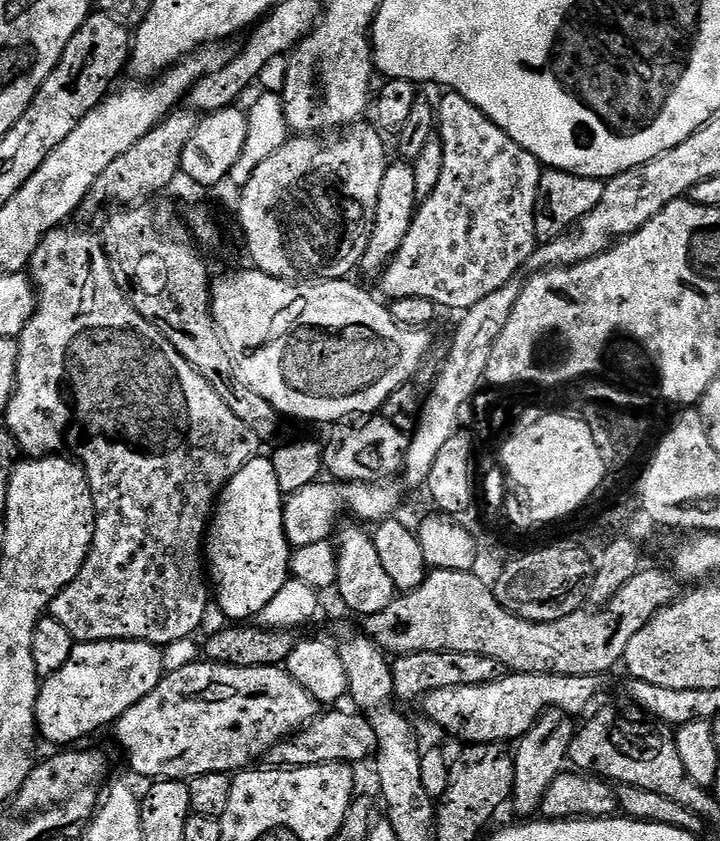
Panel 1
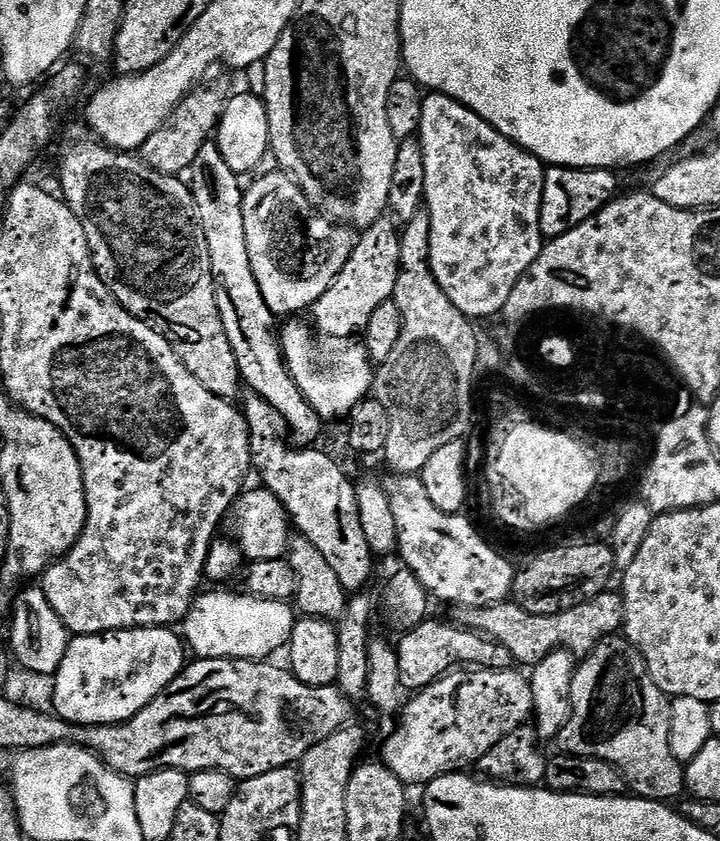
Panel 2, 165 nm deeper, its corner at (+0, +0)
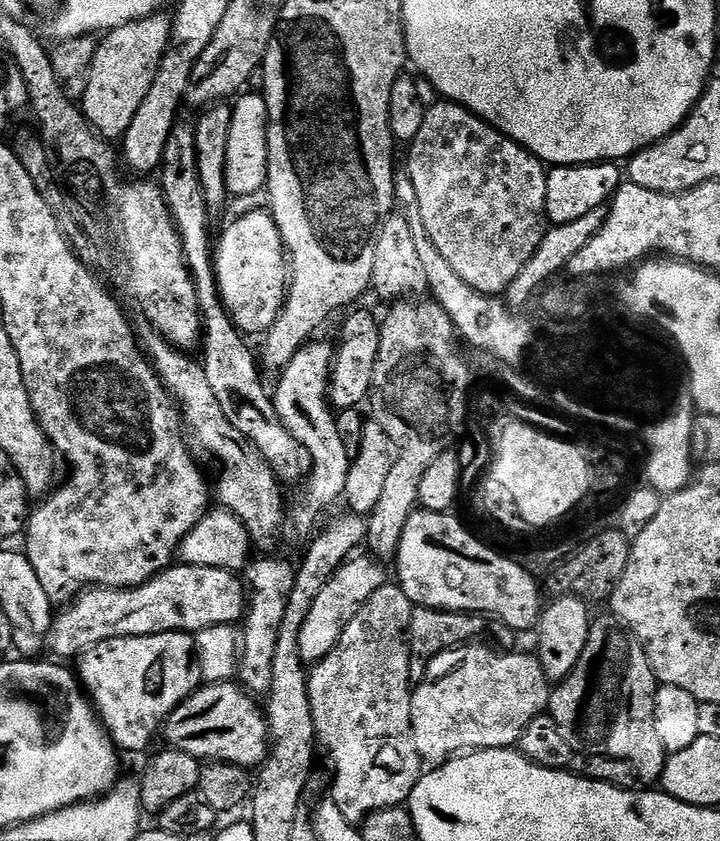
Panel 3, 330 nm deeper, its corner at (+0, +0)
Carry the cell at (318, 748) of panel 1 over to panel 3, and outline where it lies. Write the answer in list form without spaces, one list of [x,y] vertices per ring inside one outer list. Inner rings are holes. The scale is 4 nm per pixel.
[[[469,647],[467,649],[469,652],[465,654],[460,668],[446,673],[445,676],[438,677],[437,680],[429,679],[427,682],[420,682],[415,685],[412,693],[412,701],[410,702],[410,722],[414,730],[414,742],[416,743],[416,749],[418,750],[421,761],[428,762],[428,760],[436,760],[432,762],[443,762],[457,754],[463,753],[465,750],[511,747],[519,741],[520,735],[524,733],[526,726],[530,726],[533,718],[541,715],[548,707],[550,682],[546,678],[540,661],[535,655],[529,654],[527,656],[524,652],[491,652],[488,648],[471,648]]]

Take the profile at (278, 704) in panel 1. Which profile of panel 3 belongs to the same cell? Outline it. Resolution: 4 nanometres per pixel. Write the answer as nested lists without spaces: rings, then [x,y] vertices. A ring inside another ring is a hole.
[[[205,683],[177,706],[164,722],[162,736],[171,747],[201,762],[225,762],[255,769],[268,758],[270,737],[266,712],[239,683]]]

